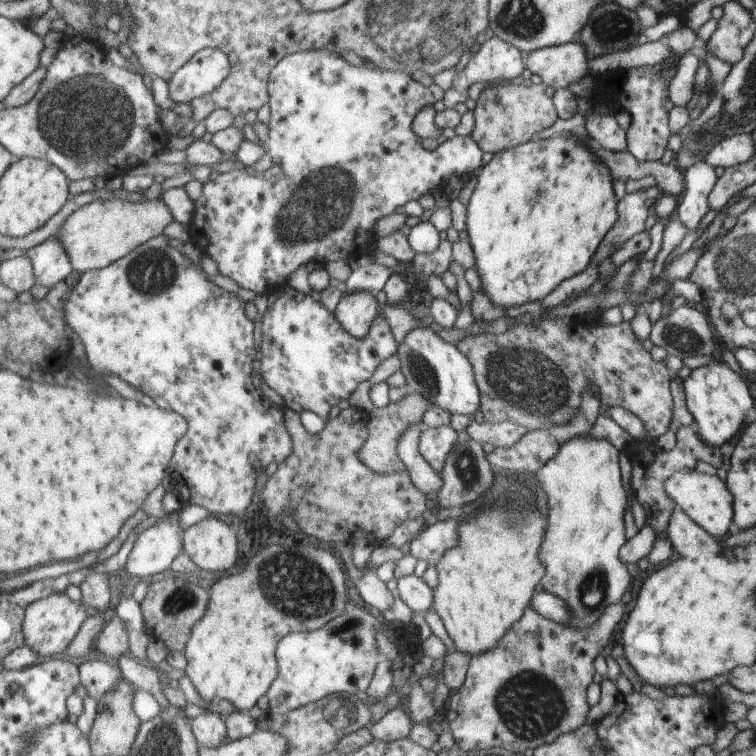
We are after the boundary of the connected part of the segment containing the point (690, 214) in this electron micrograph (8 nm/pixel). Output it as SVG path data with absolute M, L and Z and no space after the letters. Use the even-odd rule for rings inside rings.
M698 163L682 172L684 189L678 197L675 217L688 229L694 231L704 215L710 210L708 197L719 179L717 168L708 163Z

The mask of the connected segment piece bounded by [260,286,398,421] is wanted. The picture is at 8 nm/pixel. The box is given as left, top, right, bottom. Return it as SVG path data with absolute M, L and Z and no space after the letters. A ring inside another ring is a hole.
M288 286L284 293L279 293L278 299L267 308L262 321L263 360L260 361L261 376L265 385L282 396L286 408L296 412L310 410L326 421L332 406L340 400L348 398L358 384L372 378L376 368L390 356L396 354L396 340L383 314L378 314L371 324L370 330L361 339L353 337L341 325L334 312L329 311L321 300L312 299L312 296Z

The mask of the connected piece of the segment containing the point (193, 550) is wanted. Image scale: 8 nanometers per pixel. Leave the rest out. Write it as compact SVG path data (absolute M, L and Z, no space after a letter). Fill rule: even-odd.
M216 516L191 526L186 532L185 550L202 569L228 570L238 560L234 530Z

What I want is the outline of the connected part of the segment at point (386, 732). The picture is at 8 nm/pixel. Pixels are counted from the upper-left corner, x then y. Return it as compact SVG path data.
M398 707L368 727L374 740L390 742L408 737L413 723L411 716Z

